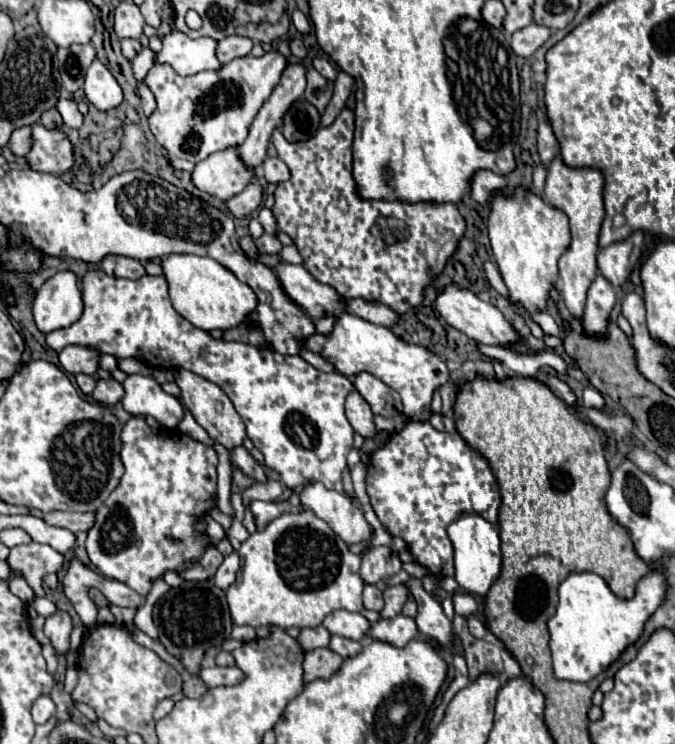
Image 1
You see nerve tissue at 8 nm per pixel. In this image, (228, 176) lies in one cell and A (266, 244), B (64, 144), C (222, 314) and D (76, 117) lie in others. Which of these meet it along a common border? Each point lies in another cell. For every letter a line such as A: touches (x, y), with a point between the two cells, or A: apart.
A: apart
B: apart
C: apart
D: apart

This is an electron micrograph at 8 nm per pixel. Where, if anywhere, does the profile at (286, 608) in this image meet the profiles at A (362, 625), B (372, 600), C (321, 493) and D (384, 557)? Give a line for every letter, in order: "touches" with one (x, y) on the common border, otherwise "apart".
A: touches (340, 608)
B: touches (362, 596)
C: touches (327, 524)
D: touches (359, 573)

